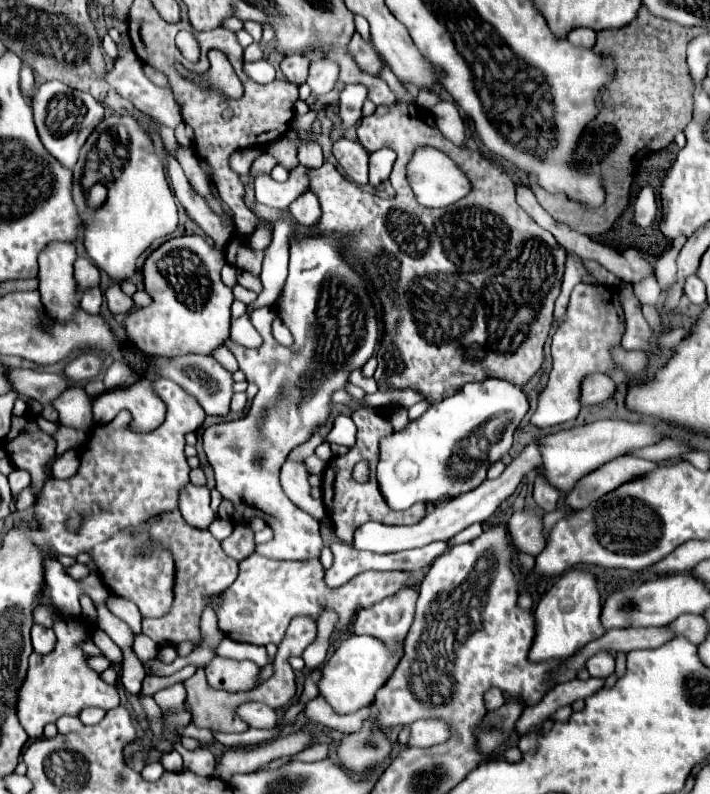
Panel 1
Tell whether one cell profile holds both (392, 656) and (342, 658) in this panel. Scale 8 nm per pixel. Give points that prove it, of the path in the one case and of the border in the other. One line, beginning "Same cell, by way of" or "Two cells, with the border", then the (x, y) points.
Same cell, by way of (367, 651)

